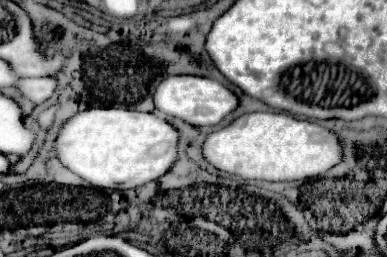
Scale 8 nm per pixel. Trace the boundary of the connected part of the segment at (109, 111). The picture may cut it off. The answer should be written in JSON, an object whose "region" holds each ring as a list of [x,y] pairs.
{"region":[[[98,106],[70,118],[56,140],[60,162],[98,188],[128,190],[164,176],[178,160],[180,132],[162,116],[124,106]]]}

